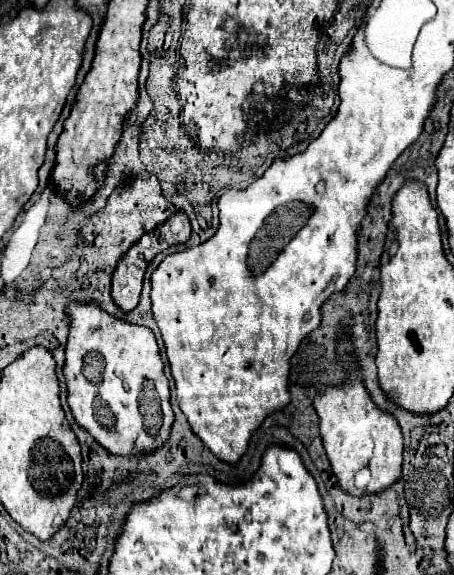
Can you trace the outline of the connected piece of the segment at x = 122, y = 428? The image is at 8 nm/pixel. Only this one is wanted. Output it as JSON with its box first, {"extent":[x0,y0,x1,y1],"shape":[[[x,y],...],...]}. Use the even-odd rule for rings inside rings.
{"extent":[62,301,174,455],"shape":[[[70,301],[66,305],[66,317],[68,317],[70,333],[66,343],[66,363],[62,371],[68,387],[66,401],[70,405],[76,423],[84,427],[92,437],[96,437],[100,445],[106,445],[106,449],[116,455],[136,455],[136,453],[152,451],[158,445],[162,445],[168,439],[174,413],[170,409],[170,389],[168,389],[168,379],[164,375],[164,363],[158,355],[158,343],[152,329],[116,319],[114,315],[106,313],[98,301]],[[90,351],[96,351],[104,357],[104,371],[100,383],[92,383],[82,375],[82,363]],[[144,381],[150,381],[154,385],[164,413],[164,423],[154,435],[146,431],[144,417],[138,409],[138,393]],[[96,397],[100,397],[110,407],[116,419],[112,427],[104,427],[94,417],[92,403]]]}

